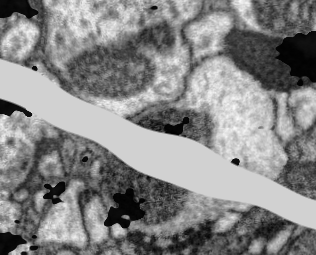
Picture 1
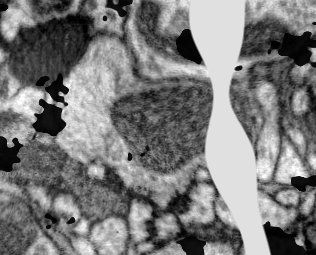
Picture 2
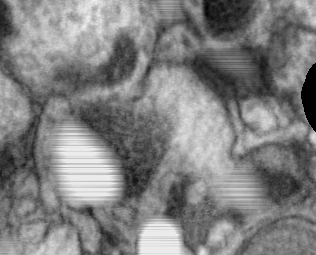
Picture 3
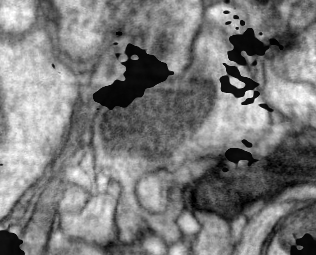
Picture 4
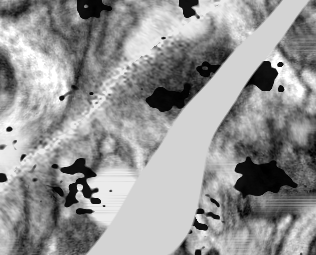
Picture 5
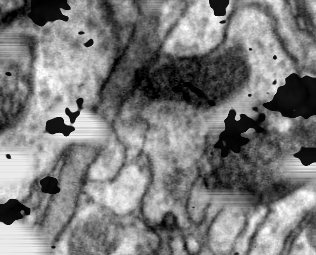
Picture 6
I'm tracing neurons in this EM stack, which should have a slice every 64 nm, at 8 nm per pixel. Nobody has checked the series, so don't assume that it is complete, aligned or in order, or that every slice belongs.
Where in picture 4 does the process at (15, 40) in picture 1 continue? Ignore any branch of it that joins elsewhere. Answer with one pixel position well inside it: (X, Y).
(17, 11)

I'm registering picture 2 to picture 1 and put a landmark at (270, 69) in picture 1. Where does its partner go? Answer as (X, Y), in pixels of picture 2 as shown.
(60, 66)

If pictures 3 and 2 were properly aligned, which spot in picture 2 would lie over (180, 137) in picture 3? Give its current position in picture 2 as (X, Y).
(96, 114)

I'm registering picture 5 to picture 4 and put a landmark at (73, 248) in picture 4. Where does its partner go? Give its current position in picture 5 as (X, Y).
(86, 223)

